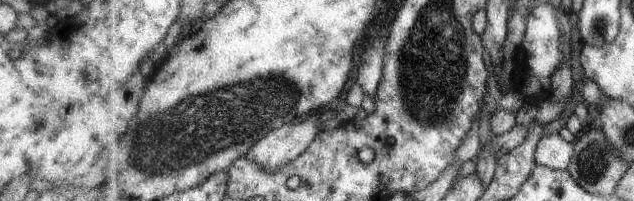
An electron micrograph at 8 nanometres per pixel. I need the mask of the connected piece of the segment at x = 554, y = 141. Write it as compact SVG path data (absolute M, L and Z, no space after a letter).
M558 133L543 135L535 148L535 159L538 165L544 165L552 170L569 168L575 143L566 142Z

